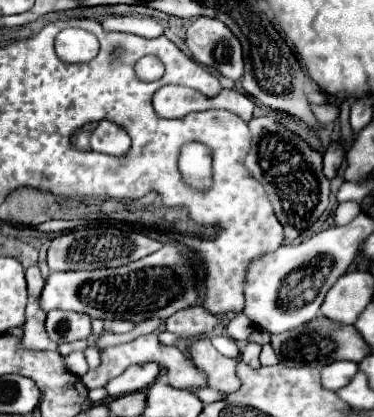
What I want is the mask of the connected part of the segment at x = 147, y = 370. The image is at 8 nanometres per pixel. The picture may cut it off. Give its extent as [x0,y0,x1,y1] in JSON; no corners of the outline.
[107,363,161,397]

